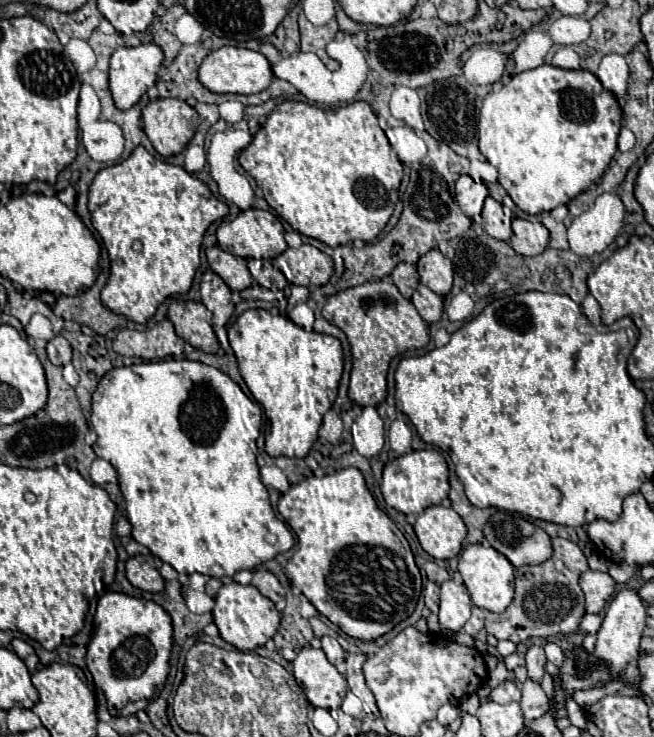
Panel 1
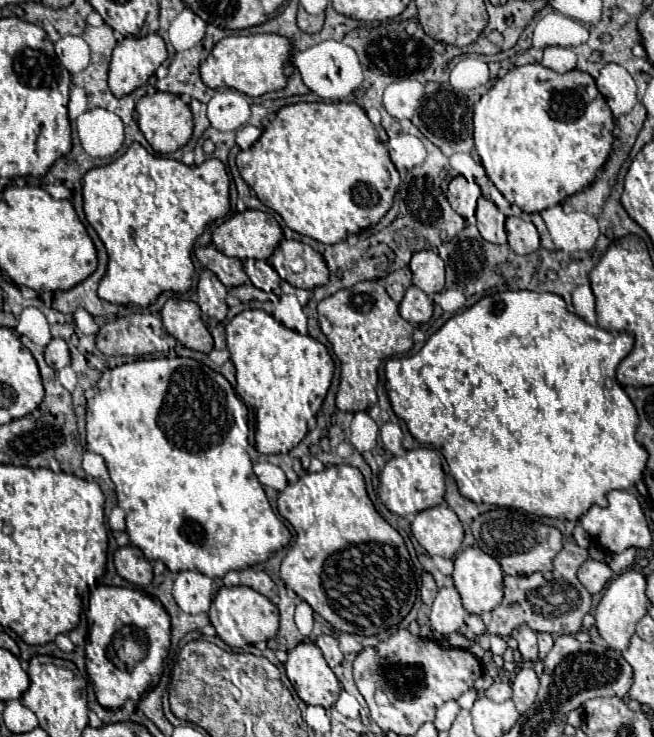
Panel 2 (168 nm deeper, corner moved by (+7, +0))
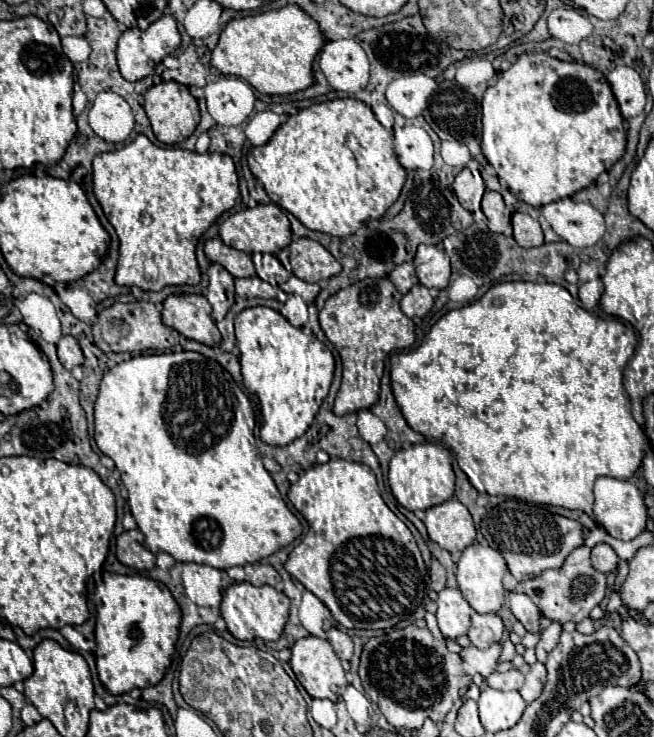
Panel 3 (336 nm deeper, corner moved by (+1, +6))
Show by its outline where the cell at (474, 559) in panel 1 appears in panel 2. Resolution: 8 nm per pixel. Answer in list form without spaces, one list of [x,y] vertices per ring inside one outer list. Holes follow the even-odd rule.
[[[468,547],[464,551],[460,551],[454,559],[454,573],[452,573],[452,581],[454,581],[454,587],[458,589],[460,597],[462,597],[462,605],[468,613],[476,613],[476,615],[482,615],[486,611],[492,611],[496,605],[500,605],[502,601],[502,567],[500,563],[486,555],[482,549],[478,547]]]

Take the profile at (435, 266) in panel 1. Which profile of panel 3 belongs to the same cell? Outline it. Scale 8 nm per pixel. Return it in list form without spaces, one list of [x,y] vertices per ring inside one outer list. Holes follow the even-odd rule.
[[[418,245],[414,257],[416,275],[428,289],[444,289],[450,281],[450,259],[438,245]]]

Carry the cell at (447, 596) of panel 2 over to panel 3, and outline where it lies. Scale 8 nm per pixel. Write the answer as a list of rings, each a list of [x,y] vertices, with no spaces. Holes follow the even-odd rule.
[[[446,587],[444,591],[438,593],[438,627],[444,637],[460,637],[468,631],[470,627],[470,613],[472,607],[470,603],[462,597],[458,589]]]

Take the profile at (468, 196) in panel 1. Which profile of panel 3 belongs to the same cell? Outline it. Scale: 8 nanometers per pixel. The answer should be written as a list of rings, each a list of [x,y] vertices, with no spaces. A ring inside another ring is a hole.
[[[464,167],[458,175],[456,175],[456,181],[454,181],[454,193],[460,201],[460,205],[464,209],[468,209],[472,215],[480,215],[480,199],[484,195],[486,187],[484,187],[484,181],[480,177],[478,171],[470,171],[468,167]]]

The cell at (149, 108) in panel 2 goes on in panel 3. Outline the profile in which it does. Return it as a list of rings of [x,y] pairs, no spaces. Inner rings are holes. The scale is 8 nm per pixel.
[[[162,81],[154,87],[150,87],[144,93],[144,111],[150,119],[150,125],[152,125],[152,131],[154,131],[156,139],[160,143],[166,143],[166,145],[182,143],[184,139],[188,139],[194,133],[196,125],[200,123],[198,101],[190,95],[186,85],[180,85],[176,81]]]

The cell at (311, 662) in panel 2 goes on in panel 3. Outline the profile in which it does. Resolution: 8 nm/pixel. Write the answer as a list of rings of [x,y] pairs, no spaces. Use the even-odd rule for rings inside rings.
[[[304,637],[304,639],[298,639],[292,647],[292,659],[290,659],[290,667],[292,671],[296,673],[298,681],[302,683],[302,687],[308,691],[310,697],[316,697],[316,699],[330,699],[330,701],[338,701],[344,693],[344,689],[348,687],[348,681],[346,681],[346,673],[340,665],[340,659],[338,655],[332,651],[332,645],[326,641],[326,639],[320,639],[320,637]]]

